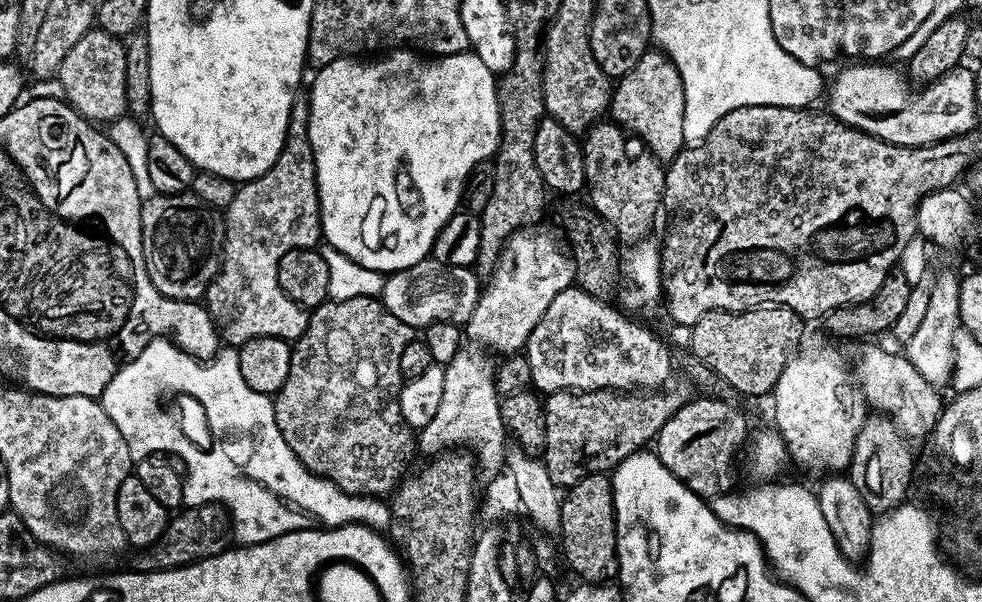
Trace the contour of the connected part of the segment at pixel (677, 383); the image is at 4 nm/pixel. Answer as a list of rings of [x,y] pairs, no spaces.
[[[684,378],[668,380],[662,390],[612,391],[606,388],[592,389],[589,392],[563,391],[549,395],[544,400],[546,442],[542,459],[550,478],[557,486],[571,486],[586,478],[586,474],[611,473],[623,460],[630,458],[630,454],[647,449],[655,441],[662,426],[666,426],[670,417],[693,396],[693,385]]]

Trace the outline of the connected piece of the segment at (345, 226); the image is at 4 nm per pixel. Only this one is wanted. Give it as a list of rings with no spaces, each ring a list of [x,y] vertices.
[[[392,50],[379,58],[342,56],[330,62],[325,68],[319,69],[315,74],[317,76],[312,80],[312,88],[307,89],[308,141],[316,163],[316,185],[320,199],[320,231],[323,239],[330,246],[334,246],[334,250],[350,258],[353,265],[366,268],[370,272],[391,274],[414,266],[431,253],[432,243],[438,238],[442,226],[446,226],[448,219],[461,207],[464,183],[468,181],[470,170],[475,164],[495,157],[496,147],[500,144],[500,111],[496,97],[497,77],[486,66],[486,62],[482,62],[482,58],[478,58],[471,50],[439,58],[425,58],[412,50]]]

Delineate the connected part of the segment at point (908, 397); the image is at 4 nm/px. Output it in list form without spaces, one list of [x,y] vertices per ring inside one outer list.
[[[868,342],[861,350],[857,364],[854,364],[856,381],[864,391],[864,398],[873,409],[891,416],[892,421],[899,425],[900,433],[909,441],[915,442],[931,437],[932,430],[939,420],[944,407],[937,387],[926,382],[926,378],[914,369],[908,357],[899,351],[887,352],[879,348],[876,342]]]

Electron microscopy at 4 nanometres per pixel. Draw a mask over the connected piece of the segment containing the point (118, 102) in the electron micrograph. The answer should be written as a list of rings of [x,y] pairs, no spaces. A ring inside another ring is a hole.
[[[94,26],[85,36],[74,42],[70,54],[62,58],[58,73],[63,99],[71,104],[89,122],[111,122],[120,119],[128,111],[126,98],[126,50],[125,41],[111,36]]]

